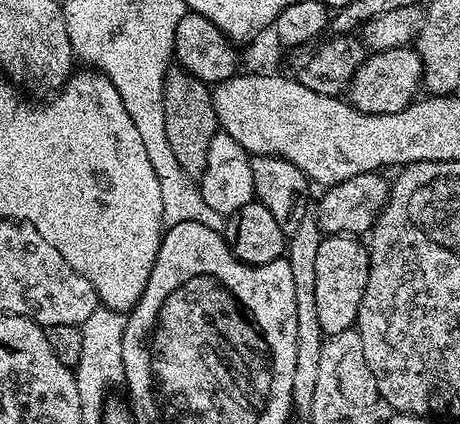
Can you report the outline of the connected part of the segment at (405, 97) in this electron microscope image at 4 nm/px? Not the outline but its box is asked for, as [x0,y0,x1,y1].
[346,46,424,115]

